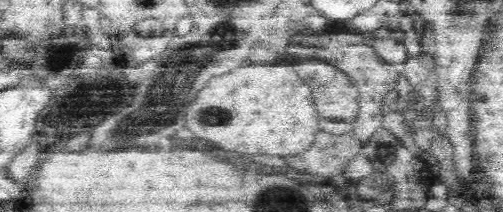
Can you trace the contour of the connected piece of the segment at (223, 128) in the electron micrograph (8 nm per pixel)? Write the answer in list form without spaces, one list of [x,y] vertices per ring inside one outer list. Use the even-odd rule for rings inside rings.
[[[258,64],[258,66],[242,66],[230,74],[212,77],[210,84],[198,92],[198,98],[186,109],[186,126],[194,132],[196,138],[208,140],[222,150],[240,152],[240,154],[264,154],[264,156],[294,156],[304,152],[318,128],[318,114],[312,104],[312,94],[306,82],[298,78],[294,66],[280,64]]]

